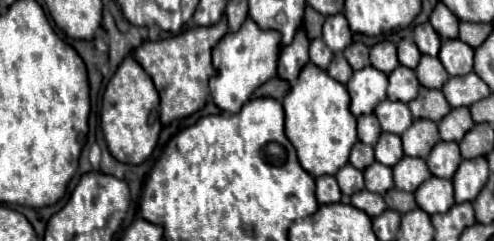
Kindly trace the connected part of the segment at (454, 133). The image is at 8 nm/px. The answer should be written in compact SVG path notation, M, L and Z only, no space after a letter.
M467 107L451 109L441 121L439 121L439 135L443 141L461 141L461 137L473 127L473 119L469 115Z

